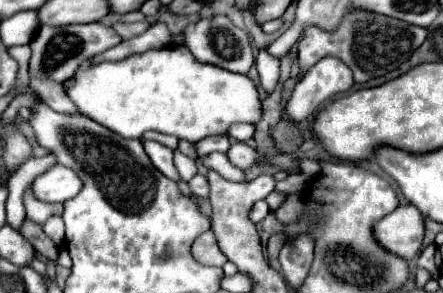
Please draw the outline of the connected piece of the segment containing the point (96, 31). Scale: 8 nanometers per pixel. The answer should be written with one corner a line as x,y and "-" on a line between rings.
100,23
66,25
66,27
48,27
46,25
46,27
40,27
36,37
30,41
32,57
30,57
28,71
30,71
30,75
36,75
40,79
52,79
56,83
64,83
66,79
70,79
76,73
80,63
118,45
120,41
122,41
122,37
112,27
106,27

